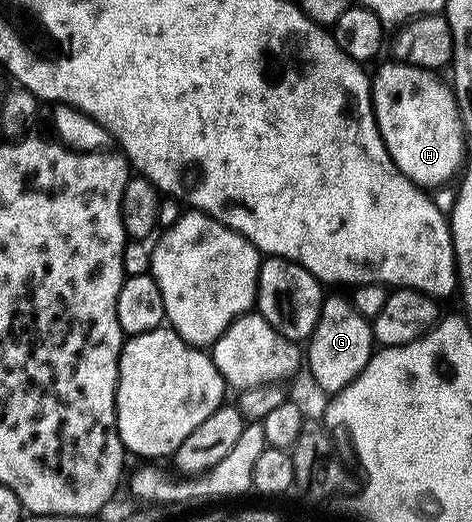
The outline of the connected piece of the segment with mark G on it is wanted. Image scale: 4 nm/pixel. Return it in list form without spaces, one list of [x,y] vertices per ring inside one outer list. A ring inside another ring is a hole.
[[[333,295],[322,302],[317,327],[309,336],[307,346],[307,367],[309,363],[314,381],[328,393],[336,393],[367,366],[375,350],[375,340],[370,320],[362,317],[346,296],[344,299],[341,295]]]

